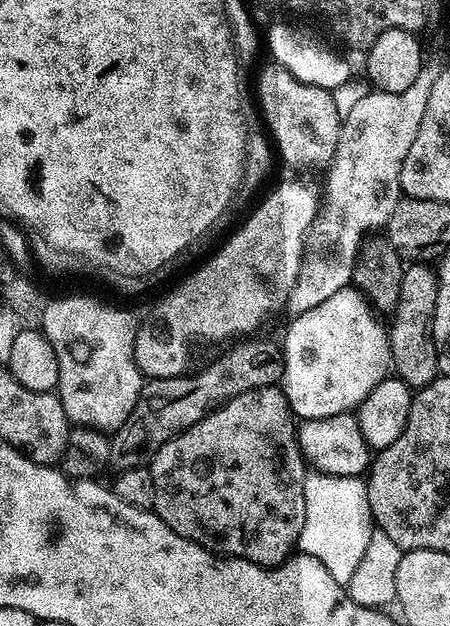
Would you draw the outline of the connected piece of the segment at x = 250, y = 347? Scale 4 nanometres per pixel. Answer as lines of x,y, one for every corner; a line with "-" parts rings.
256,338
232,345
237,347
218,356
205,371
200,371
197,375
185,373
175,375
173,379
148,379
140,390
136,408
111,436
112,463
120,469
151,464
152,456
158,453
158,449
162,449
162,445
166,445
166,441
202,421
209,411
216,410
242,393
277,386
284,378
284,353
281,344

